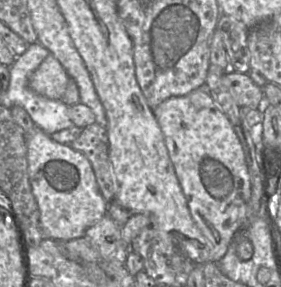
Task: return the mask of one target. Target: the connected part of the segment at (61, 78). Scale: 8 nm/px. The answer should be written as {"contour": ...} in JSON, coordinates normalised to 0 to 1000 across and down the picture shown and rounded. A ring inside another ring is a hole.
{"contour":[[[181,188],[107,261],[100,300],[139,331],[221,348],[246,265],[221,223]]]}

